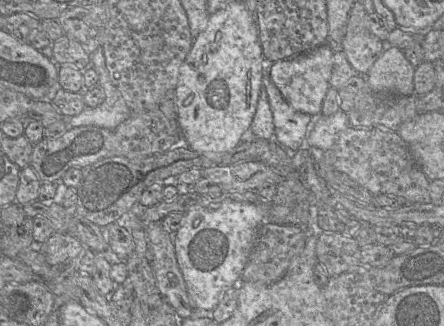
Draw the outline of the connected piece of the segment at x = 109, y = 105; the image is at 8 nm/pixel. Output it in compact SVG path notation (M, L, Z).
M102 46L91 54L90 66L96 71L98 84L105 93L104 102L96 108L85 107L80 114L67 119L68 125L71 128L98 126L105 129L115 129L128 119L133 111L111 81Z

